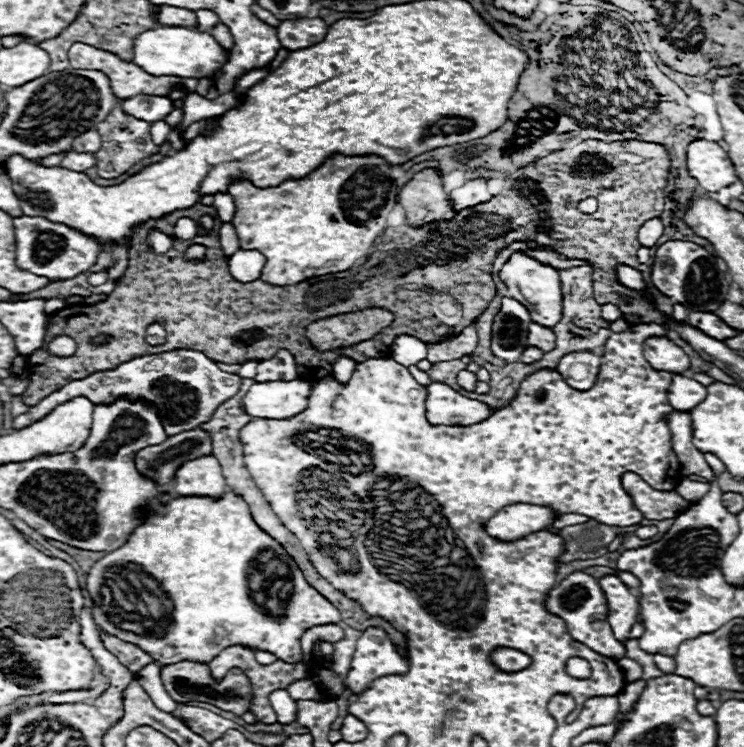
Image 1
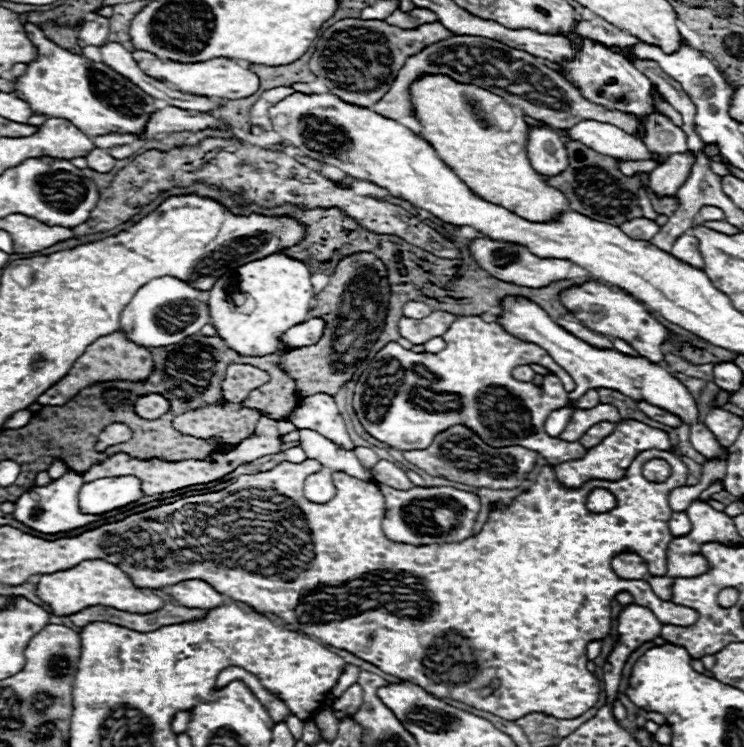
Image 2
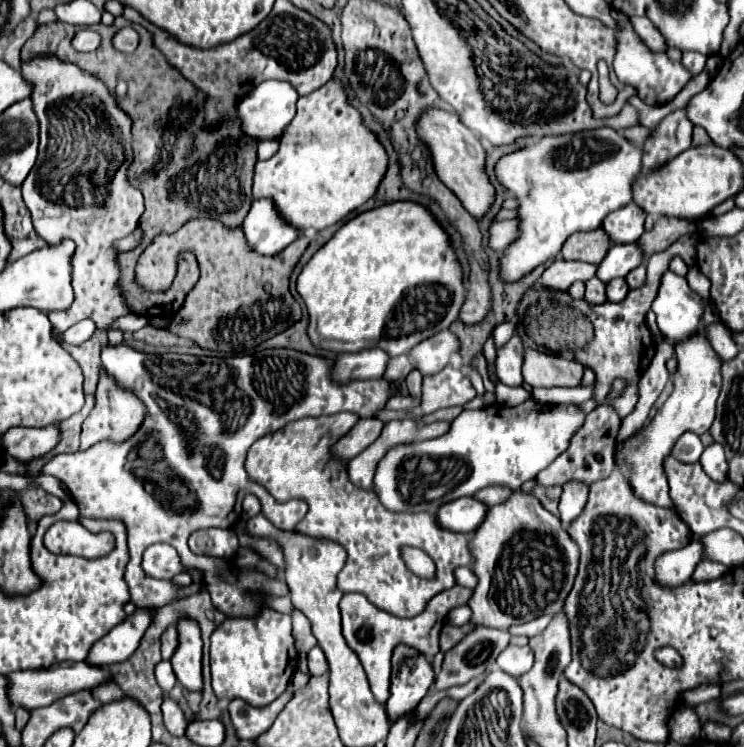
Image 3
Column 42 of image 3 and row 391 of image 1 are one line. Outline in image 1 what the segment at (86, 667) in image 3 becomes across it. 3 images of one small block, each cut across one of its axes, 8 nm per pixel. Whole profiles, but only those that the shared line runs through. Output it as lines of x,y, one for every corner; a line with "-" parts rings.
682,374
672,376
672,384
668,388
668,400
674,410
688,412
690,408
694,408
694,404
700,404
704,398
706,398
706,386

